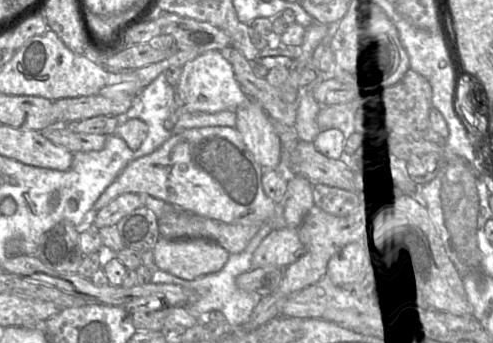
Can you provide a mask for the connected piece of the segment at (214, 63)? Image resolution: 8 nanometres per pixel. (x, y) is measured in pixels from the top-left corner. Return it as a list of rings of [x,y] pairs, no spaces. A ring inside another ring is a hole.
[[[208,51],[187,62],[182,68],[175,89],[189,111],[216,113],[236,110],[249,99],[238,84],[231,64],[221,55],[220,51]]]

